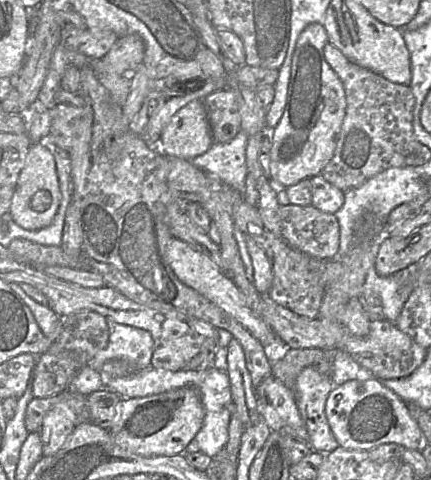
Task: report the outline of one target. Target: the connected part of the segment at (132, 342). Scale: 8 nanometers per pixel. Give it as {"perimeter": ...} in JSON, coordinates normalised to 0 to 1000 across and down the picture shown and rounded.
{"perimeter":[[[248,665],[248,677],[251,717],[206,754],[206,765],[232,773],[239,758],[253,750],[292,752],[311,765],[313,773],[350,763],[357,710],[341,688],[258,665]]]}

